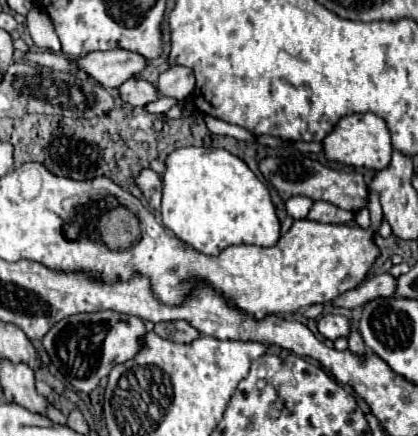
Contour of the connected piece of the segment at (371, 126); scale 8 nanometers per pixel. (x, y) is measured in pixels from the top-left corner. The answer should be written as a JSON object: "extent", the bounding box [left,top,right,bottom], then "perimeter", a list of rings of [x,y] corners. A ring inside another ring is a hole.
{"extent":[323,114,393,170],"perimeter":[[[351,114],[341,118],[335,130],[323,140],[323,148],[327,160],[335,160],[355,168],[371,168],[371,170],[383,170],[385,166],[389,166],[389,158],[393,154],[389,128],[385,120],[375,114]]]}

